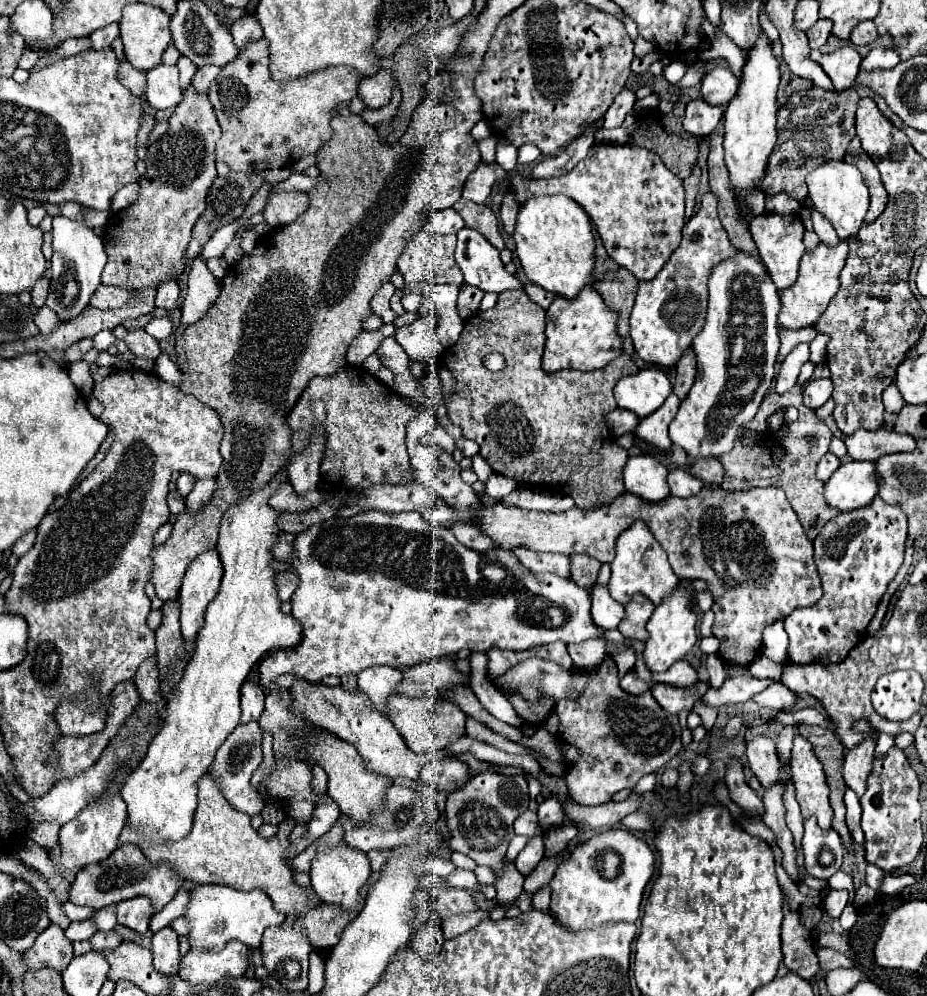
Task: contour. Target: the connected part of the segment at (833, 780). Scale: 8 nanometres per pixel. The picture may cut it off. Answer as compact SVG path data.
M798 725L798 733L802 737L806 737L812 747L814 753L818 755L818 761L822 763L822 769L826 773L826 781L830 787L830 805L834 809L834 823L832 827L840 833L844 845L848 847L852 843L850 831L844 823L844 791L846 791L846 783L842 779L842 757L844 757L844 747L842 743L838 743L838 737L832 731L820 729L820 727L810 727L810 725Z

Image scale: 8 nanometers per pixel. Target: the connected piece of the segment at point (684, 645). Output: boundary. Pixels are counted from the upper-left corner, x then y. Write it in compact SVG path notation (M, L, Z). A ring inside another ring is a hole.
M680 587L674 589L674 593L662 605L656 607L646 629L650 633L650 639L646 641L646 647L644 647L644 663L650 673L664 673L678 659L684 659L684 655L696 643L696 607L694 607L692 593Z

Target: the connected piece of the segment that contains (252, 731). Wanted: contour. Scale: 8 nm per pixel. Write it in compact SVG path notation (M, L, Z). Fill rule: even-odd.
M258 723L238 725L238 727L228 735L228 739L222 743L222 747L218 749L216 759L214 759L212 767L210 767L210 773L218 779L220 789L222 789L222 793L224 793L224 797L228 799L228 803L230 803L234 809L244 811L244 813L250 815L250 817L258 815L258 813L264 809L262 797L260 797L258 791L250 785L252 773L254 773L254 771L258 769L258 765L262 763L260 743L262 743L262 729L258 727Z

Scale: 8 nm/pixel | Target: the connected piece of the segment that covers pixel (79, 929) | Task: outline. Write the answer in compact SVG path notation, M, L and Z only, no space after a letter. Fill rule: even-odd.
M80 921L80 923L72 923L68 929L66 929L66 937L74 943L74 941L88 941L92 939L92 935L96 933L98 929L94 927L94 921Z

